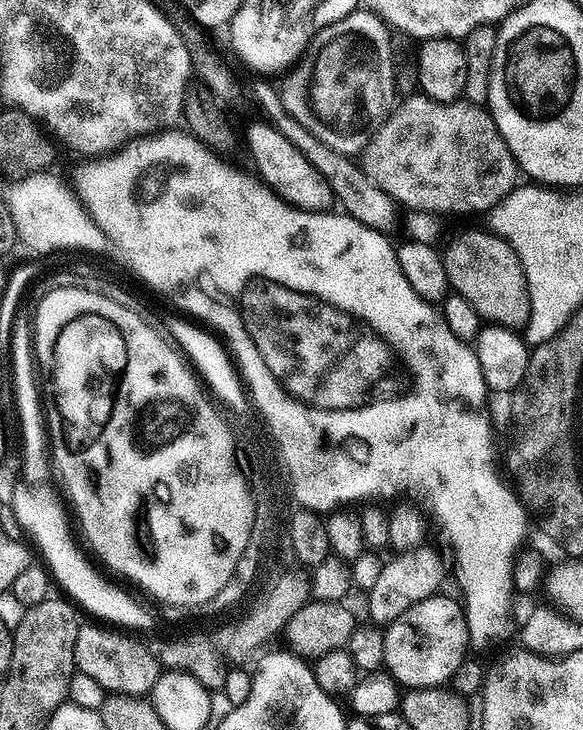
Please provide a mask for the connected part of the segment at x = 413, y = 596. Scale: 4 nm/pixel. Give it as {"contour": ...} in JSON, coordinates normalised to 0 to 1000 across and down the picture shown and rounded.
{"contour":[[[736,748],[702,751],[679,759],[672,768],[659,773],[655,786],[642,796],[642,803],[630,807],[631,844],[630,848],[645,858],[664,858],[676,853],[684,844],[696,841],[703,830],[724,825],[731,819],[750,815],[756,810],[755,799],[765,789],[765,773],[755,768],[755,762]]]}

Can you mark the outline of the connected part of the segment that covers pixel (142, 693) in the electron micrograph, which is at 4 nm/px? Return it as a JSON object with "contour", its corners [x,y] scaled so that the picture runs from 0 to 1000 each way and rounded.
{"contour":[[[165,852],[139,853],[134,879],[127,879],[130,919],[161,929],[161,933],[168,934],[185,951],[247,956],[259,949],[262,940],[271,934],[278,911],[266,892],[259,893],[250,884],[238,882],[220,871],[225,870],[185,858],[173,858]]]}

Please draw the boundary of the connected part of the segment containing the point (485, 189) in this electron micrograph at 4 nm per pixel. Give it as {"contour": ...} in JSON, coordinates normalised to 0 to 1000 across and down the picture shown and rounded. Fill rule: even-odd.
{"contour":[[[726,129],[712,130],[696,133],[693,138],[688,136],[667,152],[655,173],[624,201],[624,237],[650,255],[666,273],[681,281],[695,279],[695,286],[710,290],[842,290],[844,284],[868,271],[868,266],[885,259],[895,241],[844,155],[835,147],[810,142],[794,134],[751,140]]]}

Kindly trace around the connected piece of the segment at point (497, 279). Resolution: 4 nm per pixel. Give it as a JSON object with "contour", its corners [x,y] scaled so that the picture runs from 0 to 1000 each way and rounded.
{"contour":[[[810,312],[804,318],[786,319],[768,336],[760,336],[768,393],[780,404],[799,408],[835,440],[880,452],[897,451],[909,427],[909,403],[895,359],[870,329],[844,315],[832,316]]]}

